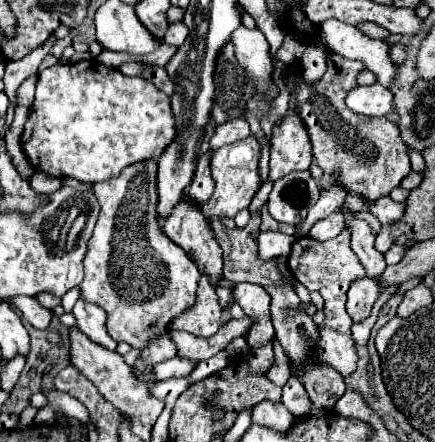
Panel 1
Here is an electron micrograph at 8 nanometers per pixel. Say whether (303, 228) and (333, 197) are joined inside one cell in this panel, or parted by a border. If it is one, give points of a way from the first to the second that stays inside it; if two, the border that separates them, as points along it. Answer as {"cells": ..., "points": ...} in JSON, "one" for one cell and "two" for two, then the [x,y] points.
{"cells":"one","points":[[318,211]]}

